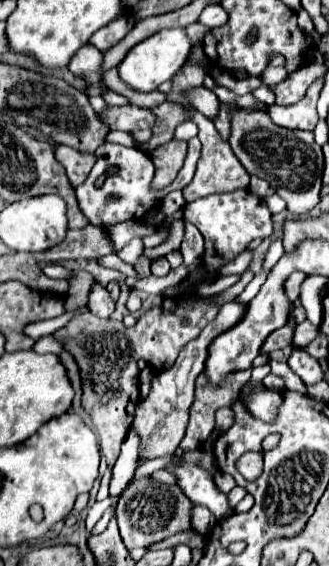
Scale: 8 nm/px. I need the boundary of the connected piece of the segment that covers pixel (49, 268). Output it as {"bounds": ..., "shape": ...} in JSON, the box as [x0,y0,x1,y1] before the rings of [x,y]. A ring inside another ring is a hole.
{"bounds":[43,265,71,281],"shape":[[[45,265],[45,267],[43,267],[43,273],[45,273],[47,277],[53,277],[53,279],[65,279],[65,281],[71,277],[69,269],[65,269],[65,267],[61,267],[61,265]]]}

